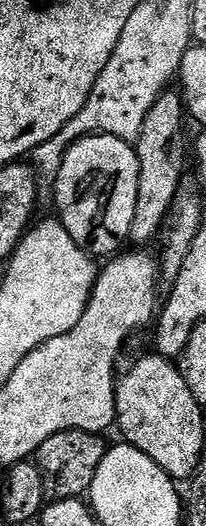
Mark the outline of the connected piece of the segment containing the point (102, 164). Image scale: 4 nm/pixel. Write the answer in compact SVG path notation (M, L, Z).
M86 135L68 149L58 174L52 179L54 203L58 206L56 218L68 229L72 241L91 256L113 256L119 250L117 247L129 240L132 213L136 213L139 173L137 150L111 135Z

